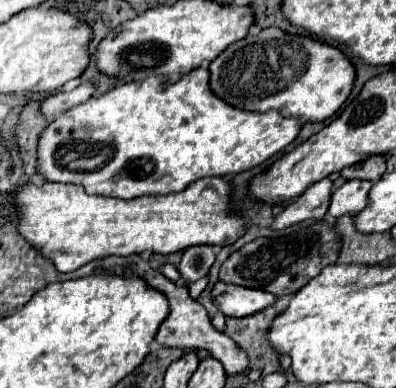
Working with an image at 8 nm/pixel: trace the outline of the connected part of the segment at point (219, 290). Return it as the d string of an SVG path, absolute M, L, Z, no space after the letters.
M217 282L211 290L211 296L225 316L235 316L235 318L257 314L275 304L275 296L269 292L233 286L225 282Z

